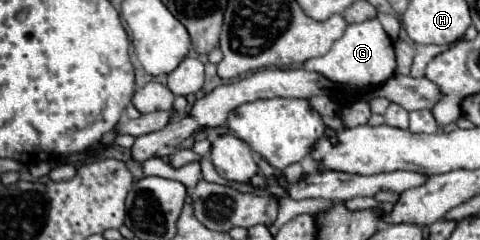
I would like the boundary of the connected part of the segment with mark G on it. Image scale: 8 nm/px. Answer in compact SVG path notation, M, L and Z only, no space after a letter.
M368 19L356 25L348 25L346 33L334 43L334 47L324 57L308 59L304 67L308 71L322 73L330 81L344 85L348 89L362 89L362 87L374 87L378 83L384 83L390 75L394 75L396 57L394 57L394 47L390 43L390 37L382 29L380 21Z

